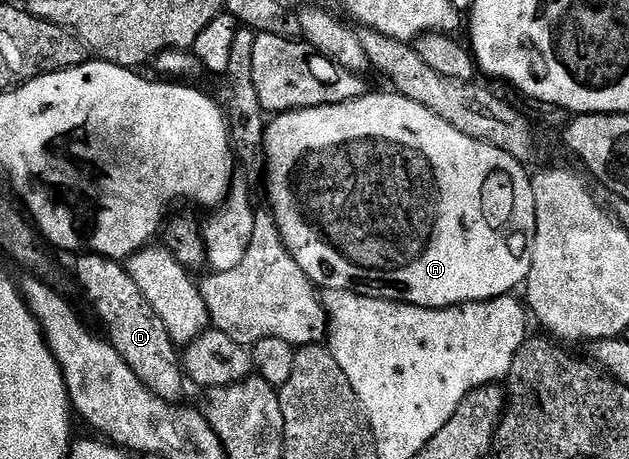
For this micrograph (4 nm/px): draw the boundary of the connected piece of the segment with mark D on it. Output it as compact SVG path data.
M90 251L78 255L76 260L77 280L85 287L85 296L93 303L98 318L105 323L104 335L113 349L135 370L135 378L139 378L151 394L170 402L180 401L187 377L178 345L173 343L171 334L167 334L167 326L159 322L159 314L151 310L151 302L147 302L139 286L135 286L131 274L127 274L124 263Z

